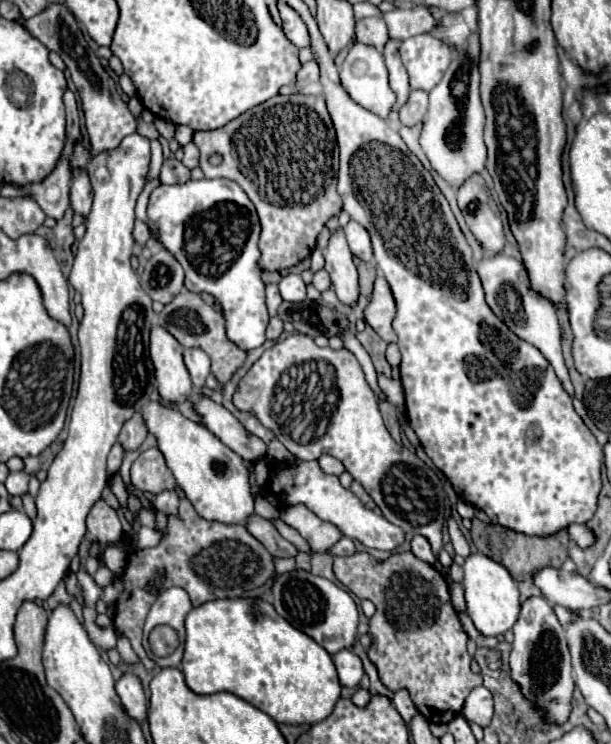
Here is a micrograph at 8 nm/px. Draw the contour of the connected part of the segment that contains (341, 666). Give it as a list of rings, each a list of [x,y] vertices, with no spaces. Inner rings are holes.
[[[343,650],[343,652],[337,652],[333,656],[333,662],[335,662],[337,674],[339,674],[341,686],[357,688],[361,678],[363,678],[363,674],[365,674],[361,660],[351,650]]]

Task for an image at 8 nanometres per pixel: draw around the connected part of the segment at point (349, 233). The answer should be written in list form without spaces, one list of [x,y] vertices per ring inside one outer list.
[[[351,220],[343,230],[345,230],[351,252],[361,260],[371,262],[373,260],[373,250],[371,250],[371,240],[369,240],[367,230],[361,224],[357,224],[355,220]]]

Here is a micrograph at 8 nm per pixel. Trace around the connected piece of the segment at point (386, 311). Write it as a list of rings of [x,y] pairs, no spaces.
[[[379,274],[375,280],[375,286],[373,286],[371,300],[365,306],[365,322],[387,344],[397,342],[397,336],[391,328],[393,316],[395,316],[395,300],[391,300],[391,290],[387,288],[387,280],[383,280],[383,274]]]

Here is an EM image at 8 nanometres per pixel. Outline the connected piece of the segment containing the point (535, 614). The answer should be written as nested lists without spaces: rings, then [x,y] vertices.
[[[531,596],[521,604],[519,618],[513,626],[513,650],[511,650],[511,678],[519,684],[521,692],[535,704],[547,710],[547,720],[563,724],[571,712],[573,696],[573,670],[571,656],[565,640],[565,630],[559,624],[551,604],[541,596]]]

